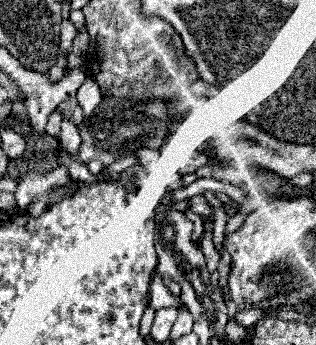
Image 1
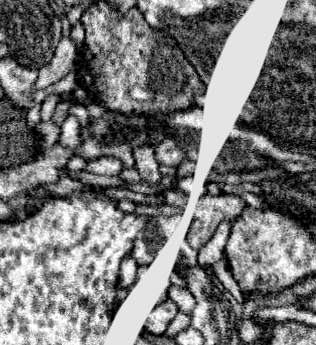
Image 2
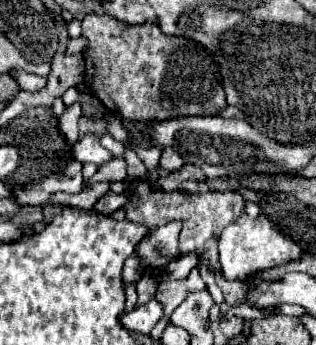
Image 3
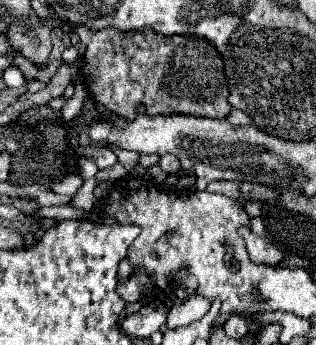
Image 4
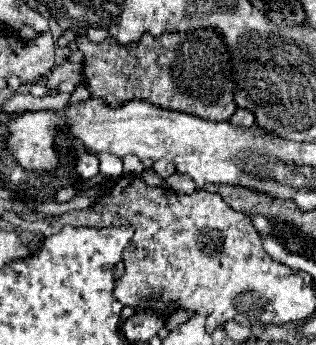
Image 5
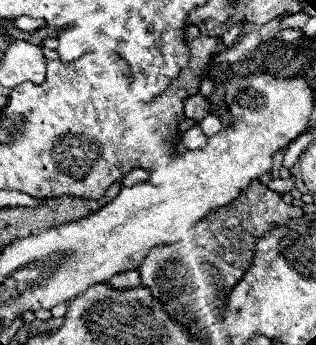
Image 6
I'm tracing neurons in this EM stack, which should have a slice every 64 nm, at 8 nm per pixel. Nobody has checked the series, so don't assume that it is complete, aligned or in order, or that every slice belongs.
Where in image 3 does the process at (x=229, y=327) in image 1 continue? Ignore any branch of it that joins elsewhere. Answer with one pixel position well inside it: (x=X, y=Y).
(x=231, y=328)

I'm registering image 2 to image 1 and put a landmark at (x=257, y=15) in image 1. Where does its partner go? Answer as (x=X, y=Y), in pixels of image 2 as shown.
(x=285, y=35)

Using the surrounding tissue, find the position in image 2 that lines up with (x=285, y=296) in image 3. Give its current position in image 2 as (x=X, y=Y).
(x=310, y=304)

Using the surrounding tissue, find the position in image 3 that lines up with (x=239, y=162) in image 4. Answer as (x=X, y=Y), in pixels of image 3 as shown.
(x=239, y=162)

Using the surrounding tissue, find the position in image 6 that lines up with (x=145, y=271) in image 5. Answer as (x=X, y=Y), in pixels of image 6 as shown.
(x=107, y=94)

